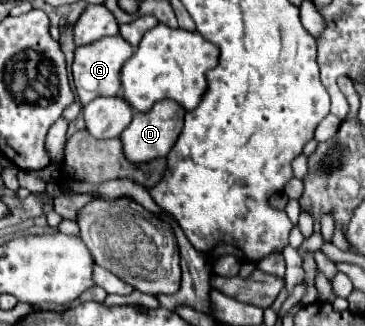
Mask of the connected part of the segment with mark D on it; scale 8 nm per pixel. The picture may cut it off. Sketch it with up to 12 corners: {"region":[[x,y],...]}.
{"region":[[172,99],[136,113],[122,131],[132,163],[166,157],[184,107]]}

